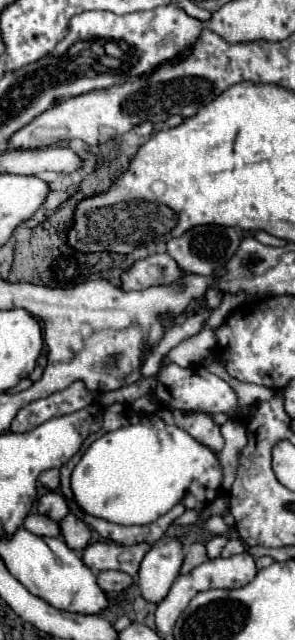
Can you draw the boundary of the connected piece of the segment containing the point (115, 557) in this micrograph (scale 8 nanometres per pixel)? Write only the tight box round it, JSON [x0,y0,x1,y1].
[83,543,149,575]

